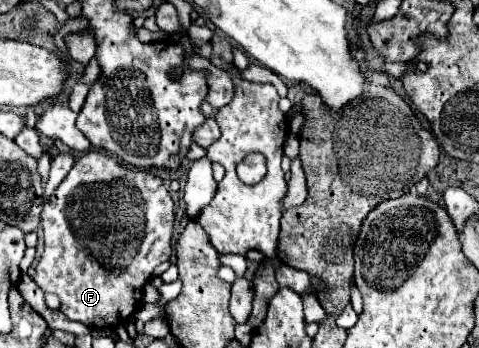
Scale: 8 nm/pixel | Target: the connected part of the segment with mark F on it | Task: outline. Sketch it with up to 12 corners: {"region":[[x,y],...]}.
{"region":[[87,151],[43,205],[35,283],[115,329],[173,253],[161,177]]}

